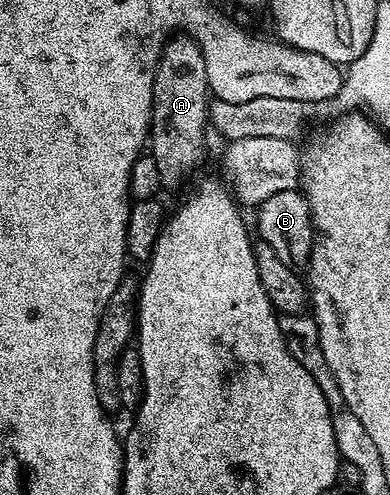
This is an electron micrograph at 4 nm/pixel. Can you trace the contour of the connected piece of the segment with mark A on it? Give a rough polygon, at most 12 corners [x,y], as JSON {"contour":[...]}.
{"contour":[[169,37],[152,85],[150,157],[176,186],[204,158],[208,61]]}

